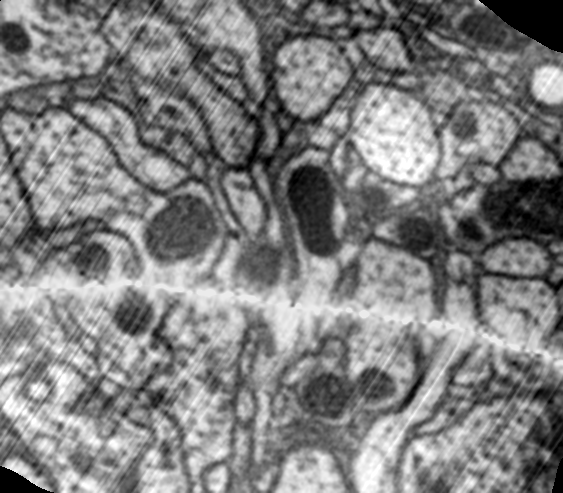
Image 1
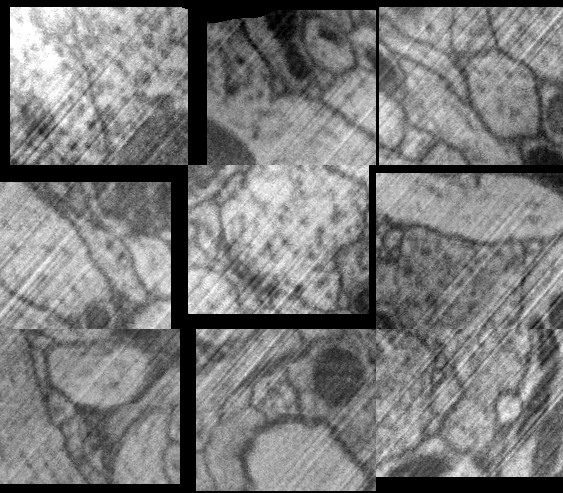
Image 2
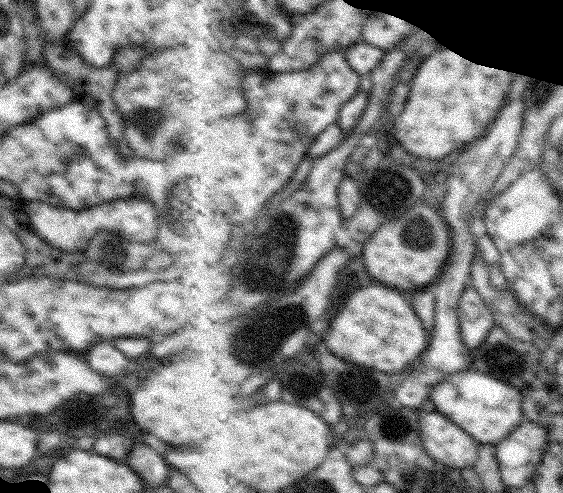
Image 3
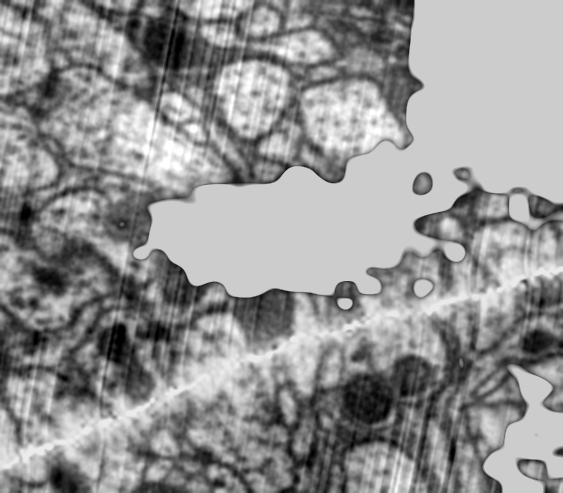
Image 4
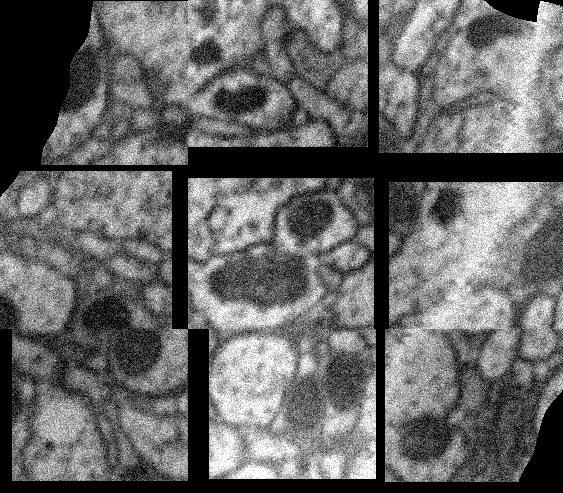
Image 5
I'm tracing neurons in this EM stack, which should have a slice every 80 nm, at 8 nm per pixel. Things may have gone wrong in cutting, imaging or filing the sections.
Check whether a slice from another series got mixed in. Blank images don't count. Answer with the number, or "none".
2

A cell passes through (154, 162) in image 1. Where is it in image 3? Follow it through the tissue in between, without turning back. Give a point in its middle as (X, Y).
(68, 230)

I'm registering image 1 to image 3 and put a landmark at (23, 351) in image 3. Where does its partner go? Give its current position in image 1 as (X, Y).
(166, 5)

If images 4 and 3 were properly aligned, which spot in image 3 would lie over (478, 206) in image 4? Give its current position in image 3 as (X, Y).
(421, 426)

